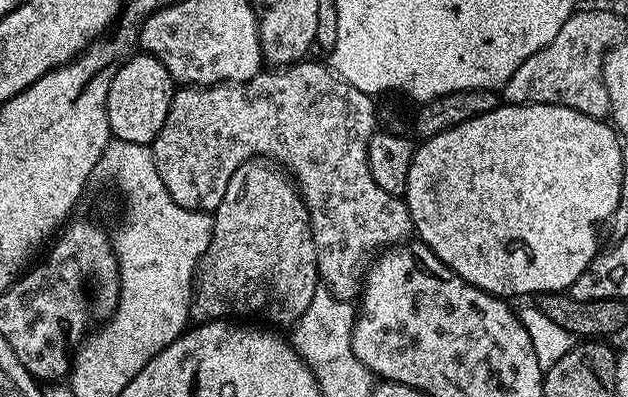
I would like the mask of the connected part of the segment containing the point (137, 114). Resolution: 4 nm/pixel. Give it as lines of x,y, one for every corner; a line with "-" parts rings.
135,52
127,61
116,70
113,76
113,84
109,84
109,100
107,101
107,115
109,116
109,128
112,135
120,142
132,142
133,144
148,145
155,141
165,124
165,116
169,116
171,98
175,95
177,83
171,77
171,73
152,54

